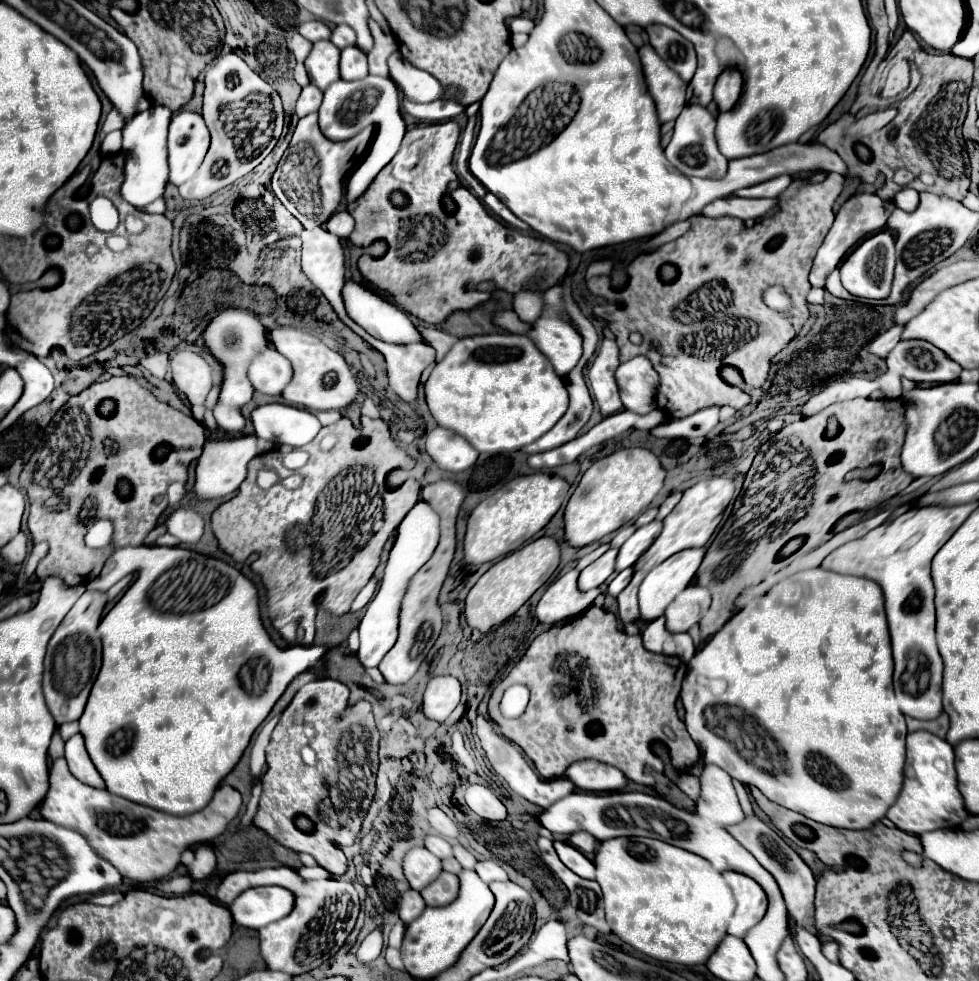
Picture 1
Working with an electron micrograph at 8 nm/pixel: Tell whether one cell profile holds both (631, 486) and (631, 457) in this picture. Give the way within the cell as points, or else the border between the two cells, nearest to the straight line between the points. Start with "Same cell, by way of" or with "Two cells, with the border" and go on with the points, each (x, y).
Same cell, by way of (629, 472)

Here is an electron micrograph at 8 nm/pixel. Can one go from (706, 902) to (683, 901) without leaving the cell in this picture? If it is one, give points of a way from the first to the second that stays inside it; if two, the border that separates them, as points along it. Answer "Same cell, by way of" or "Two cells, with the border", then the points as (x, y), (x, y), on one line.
Same cell, by way of (696, 900)

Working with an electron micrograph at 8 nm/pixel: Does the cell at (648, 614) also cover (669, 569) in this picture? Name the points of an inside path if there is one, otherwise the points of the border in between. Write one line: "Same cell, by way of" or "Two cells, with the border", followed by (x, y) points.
Same cell, by way of (651, 592)

